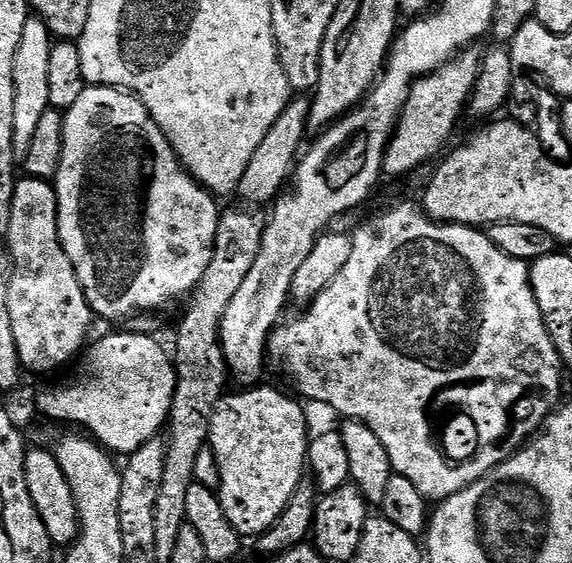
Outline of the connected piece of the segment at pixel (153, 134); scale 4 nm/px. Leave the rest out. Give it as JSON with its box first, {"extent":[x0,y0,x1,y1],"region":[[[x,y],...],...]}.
{"extent":[54,87,221,321],"region":[[[86,87],[82,95],[78,95],[78,103],[63,114],[64,142],[60,166],[54,178],[56,202],[58,203],[58,235],[66,255],[70,255],[70,263],[74,263],[74,271],[78,275],[78,283],[82,283],[82,291],[88,300],[88,306],[97,318],[105,317],[108,321],[120,321],[137,315],[151,314],[151,309],[160,309],[168,305],[172,297],[191,294],[199,285],[202,275],[206,275],[206,267],[210,267],[210,259],[214,251],[214,239],[220,222],[221,206],[216,206],[217,198],[209,193],[203,185],[192,178],[191,173],[180,163],[179,155],[172,149],[158,123],[146,111],[139,97],[122,89],[111,87]]]}

